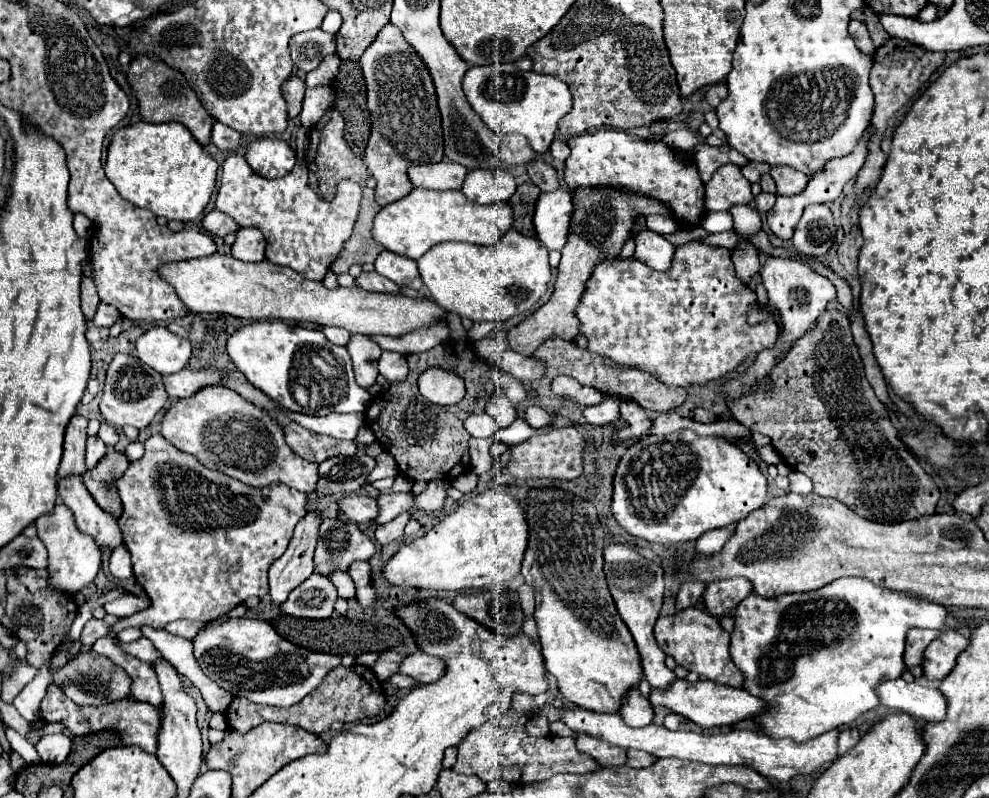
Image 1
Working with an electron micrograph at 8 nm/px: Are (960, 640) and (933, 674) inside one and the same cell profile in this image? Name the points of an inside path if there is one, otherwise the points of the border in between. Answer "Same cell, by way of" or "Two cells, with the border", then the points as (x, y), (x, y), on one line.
Same cell, by way of (937, 673)

